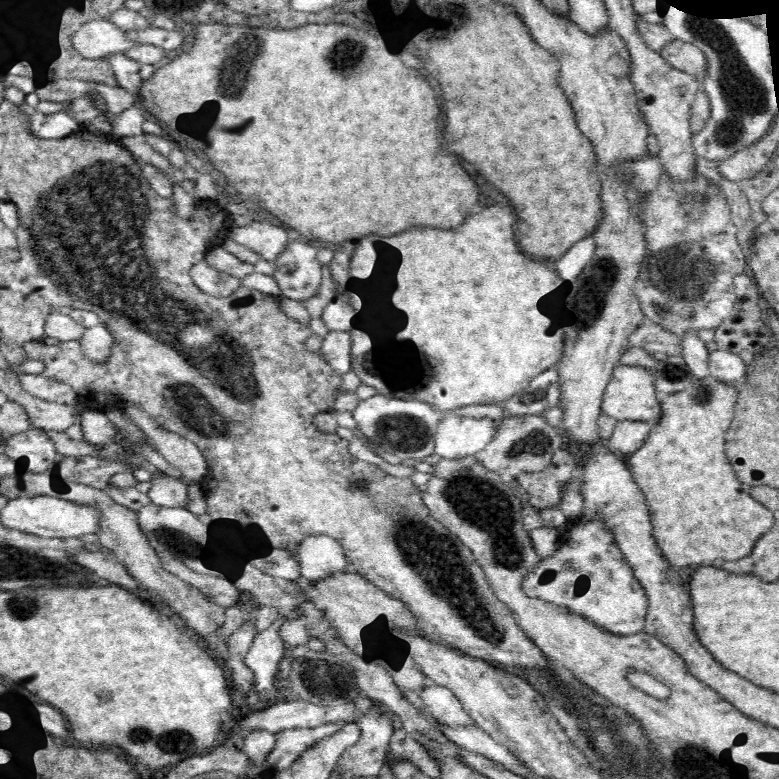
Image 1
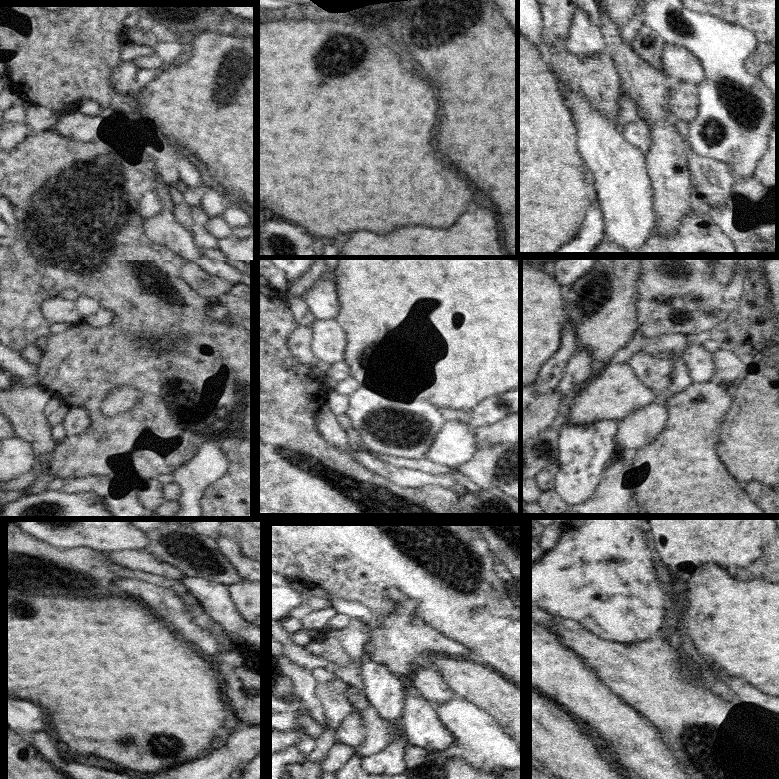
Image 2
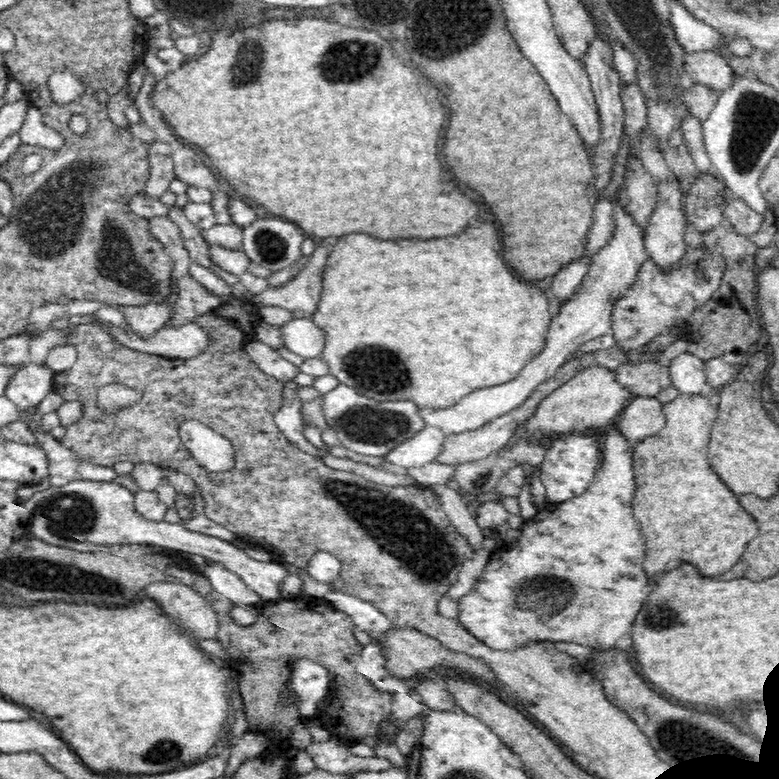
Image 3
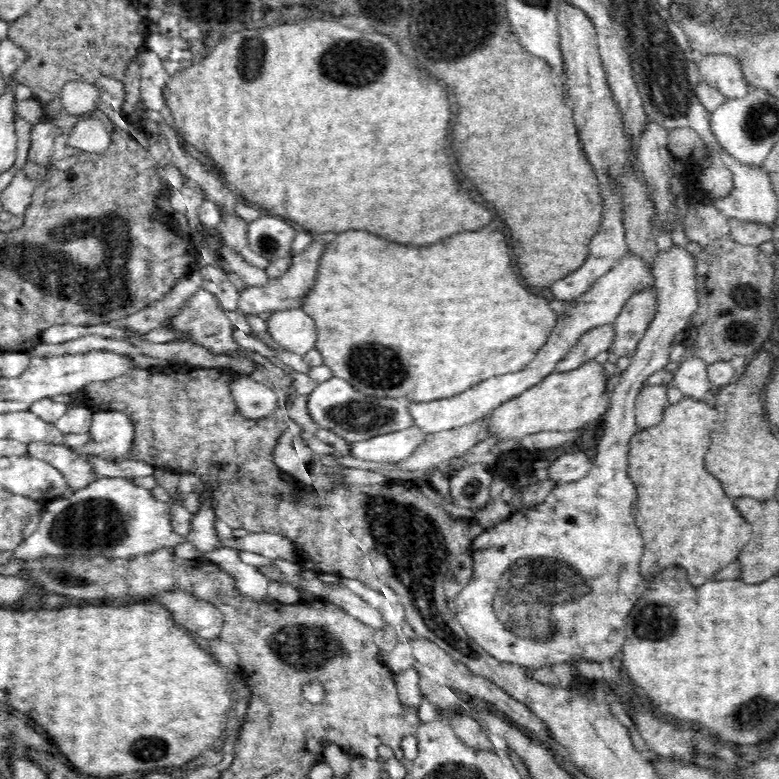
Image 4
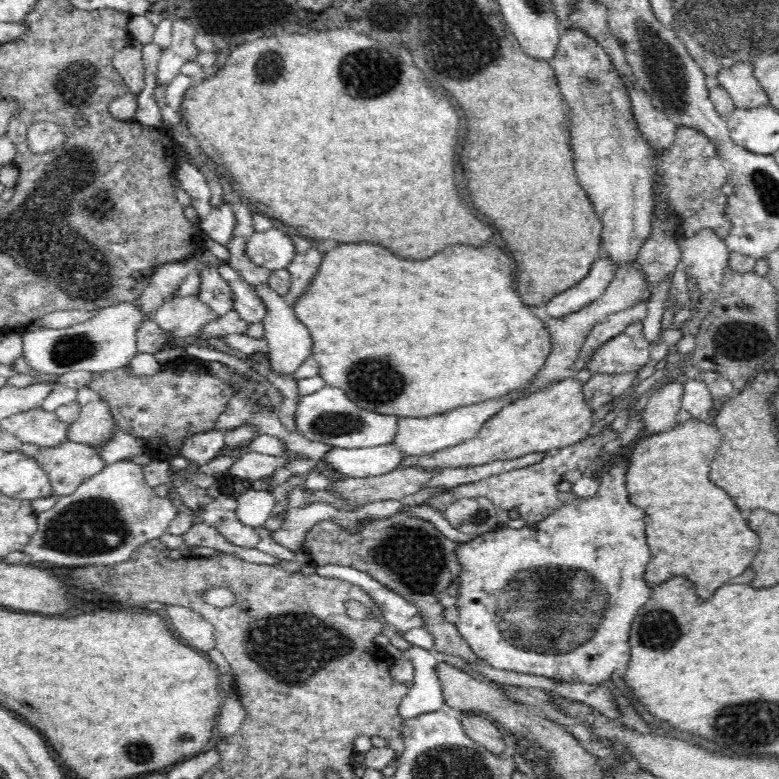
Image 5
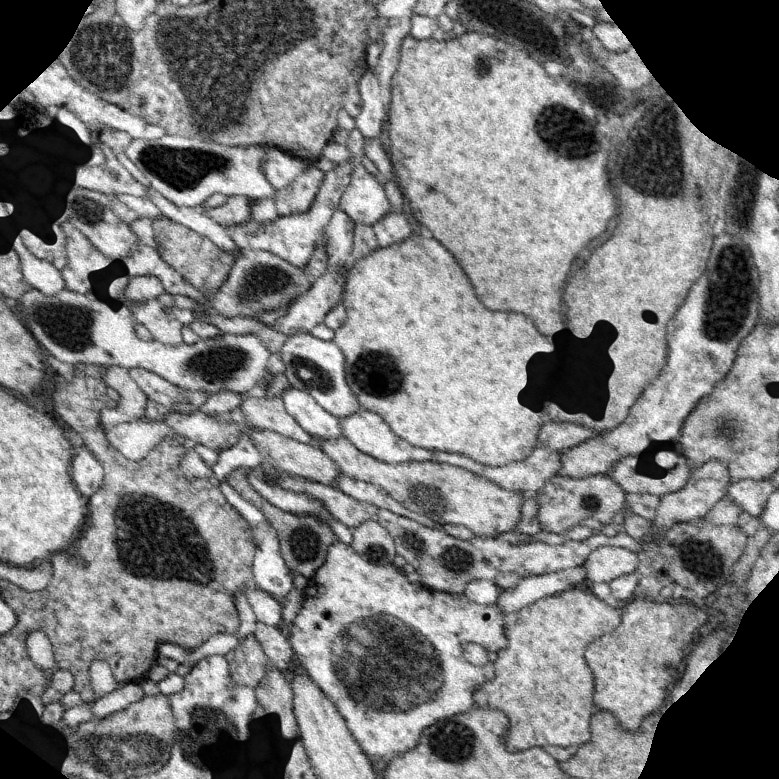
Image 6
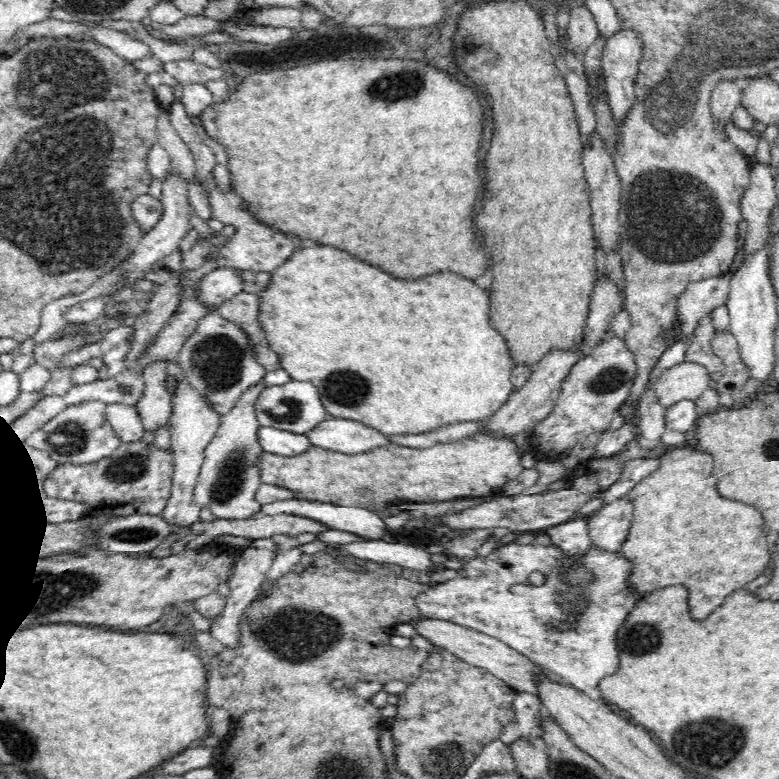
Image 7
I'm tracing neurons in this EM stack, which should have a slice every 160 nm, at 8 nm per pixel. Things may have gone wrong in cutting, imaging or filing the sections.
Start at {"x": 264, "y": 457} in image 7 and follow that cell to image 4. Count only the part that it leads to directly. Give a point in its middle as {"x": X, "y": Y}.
{"x": 561, "y": 402}

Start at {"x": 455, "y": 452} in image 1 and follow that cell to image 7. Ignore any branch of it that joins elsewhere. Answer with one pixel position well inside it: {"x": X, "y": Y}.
{"x": 277, "y": 441}

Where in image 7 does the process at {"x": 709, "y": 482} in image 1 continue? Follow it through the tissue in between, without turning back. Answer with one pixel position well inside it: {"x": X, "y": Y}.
{"x": 681, "y": 534}

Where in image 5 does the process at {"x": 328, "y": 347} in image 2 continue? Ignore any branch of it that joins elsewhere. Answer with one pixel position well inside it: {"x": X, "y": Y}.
{"x": 290, "y": 343}

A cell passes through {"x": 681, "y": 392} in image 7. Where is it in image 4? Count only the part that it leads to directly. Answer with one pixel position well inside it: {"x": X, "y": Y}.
{"x": 652, "y": 404}

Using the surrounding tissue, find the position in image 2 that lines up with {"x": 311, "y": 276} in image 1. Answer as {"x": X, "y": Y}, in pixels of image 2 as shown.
{"x": 312, "y": 268}

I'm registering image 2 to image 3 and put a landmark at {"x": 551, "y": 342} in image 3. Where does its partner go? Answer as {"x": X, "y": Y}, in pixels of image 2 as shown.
{"x": 560, "y": 340}

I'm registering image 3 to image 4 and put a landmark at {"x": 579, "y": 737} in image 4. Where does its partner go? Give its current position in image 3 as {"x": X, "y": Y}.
{"x": 582, "y": 733}

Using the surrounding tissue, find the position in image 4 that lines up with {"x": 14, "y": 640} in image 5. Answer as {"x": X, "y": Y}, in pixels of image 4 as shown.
{"x": 14, "y": 638}

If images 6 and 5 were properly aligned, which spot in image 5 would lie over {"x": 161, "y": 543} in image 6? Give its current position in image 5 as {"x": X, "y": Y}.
{"x": 298, "y": 649}

